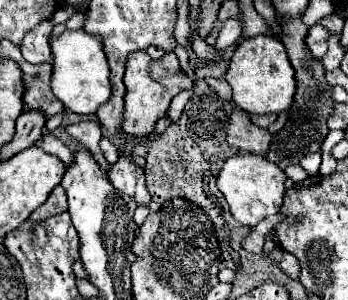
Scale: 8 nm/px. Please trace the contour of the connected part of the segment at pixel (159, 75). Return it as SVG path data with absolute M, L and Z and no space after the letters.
M135 51L129 55L127 59L127 67L125 67L125 87L127 87L127 95L125 95L125 121L123 121L123 133L131 135L131 137L147 137L153 131L153 125L159 117L163 117L169 109L171 99L183 91L183 89L191 89L193 83L189 77L181 75L181 67L179 67L179 59L177 55L171 51L167 53L167 69L161 69L163 61L153 61L147 51Z

